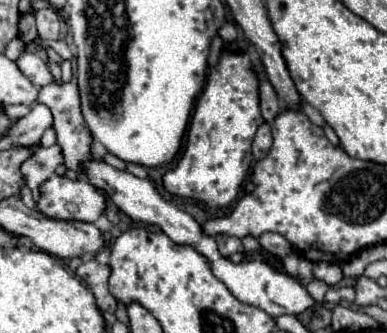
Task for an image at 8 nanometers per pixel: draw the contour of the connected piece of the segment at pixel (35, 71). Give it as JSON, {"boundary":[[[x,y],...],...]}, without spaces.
{"boundary":[[[23,52],[21,54],[21,58],[17,60],[17,66],[19,66],[19,70],[35,84],[35,86],[47,86],[47,84],[51,84],[53,82],[53,74],[49,72],[49,68],[47,68],[47,62],[43,62],[37,54],[33,54],[33,52]]]}

